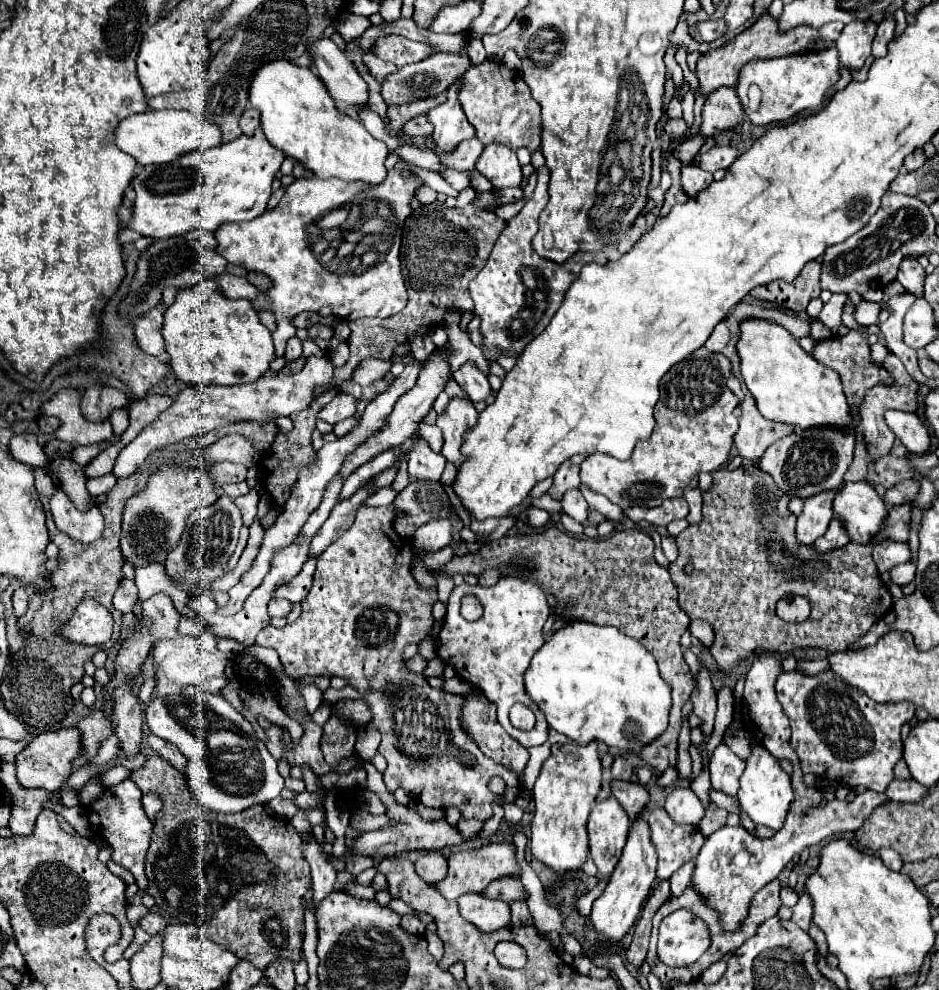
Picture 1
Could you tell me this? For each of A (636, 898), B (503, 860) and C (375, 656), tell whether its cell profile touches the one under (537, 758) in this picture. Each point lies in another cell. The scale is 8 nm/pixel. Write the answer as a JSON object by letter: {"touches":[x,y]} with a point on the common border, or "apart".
{"A":"apart","B":"apart","C":{"touches":[520,782]}}

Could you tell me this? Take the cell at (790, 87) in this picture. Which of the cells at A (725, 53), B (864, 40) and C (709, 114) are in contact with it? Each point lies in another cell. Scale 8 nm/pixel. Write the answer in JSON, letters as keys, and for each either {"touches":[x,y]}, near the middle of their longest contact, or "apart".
{"A":{"touches":[770,58]},"B":{"touches":[838,55]},"C":{"touches":[740,102]}}

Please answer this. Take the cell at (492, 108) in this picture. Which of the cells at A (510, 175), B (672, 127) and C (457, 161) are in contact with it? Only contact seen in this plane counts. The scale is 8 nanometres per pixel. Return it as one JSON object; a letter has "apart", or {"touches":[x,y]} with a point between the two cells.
{"A":{"touches":[501,144]},"B":"apart","C":{"touches":[479,139]}}

